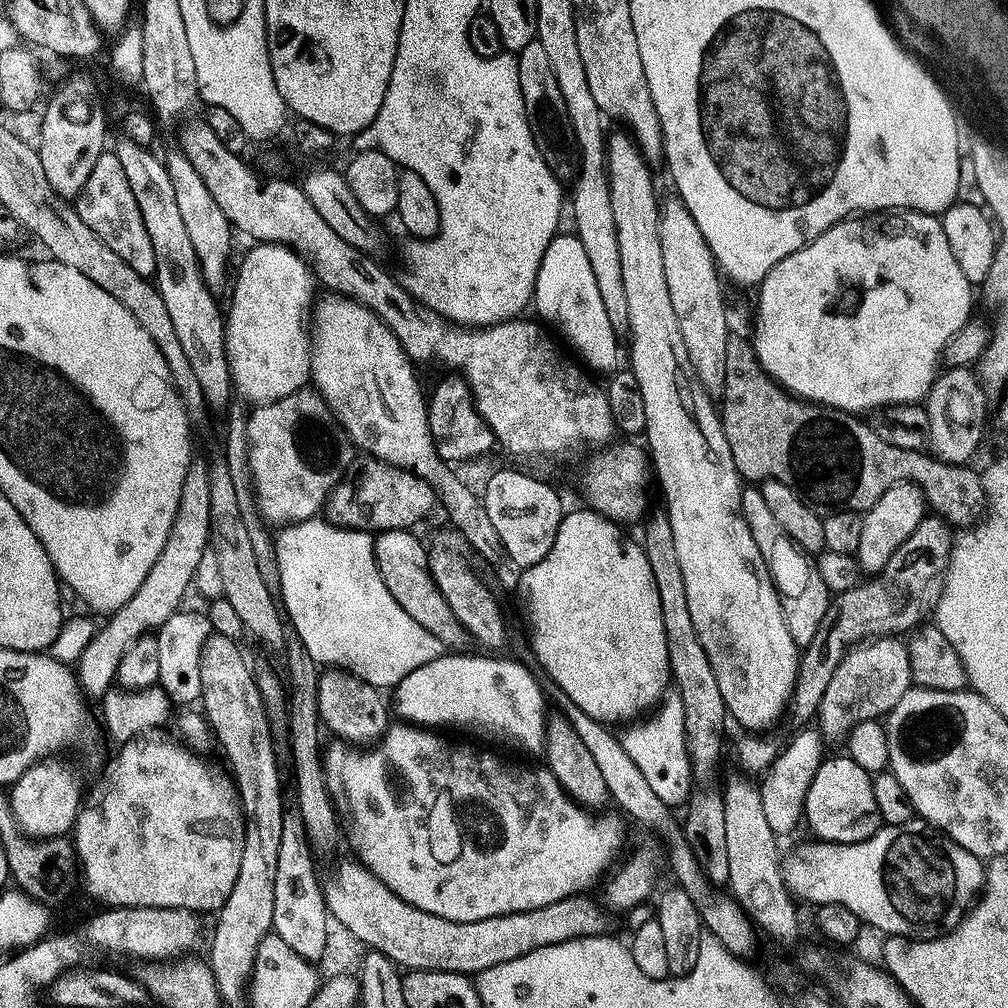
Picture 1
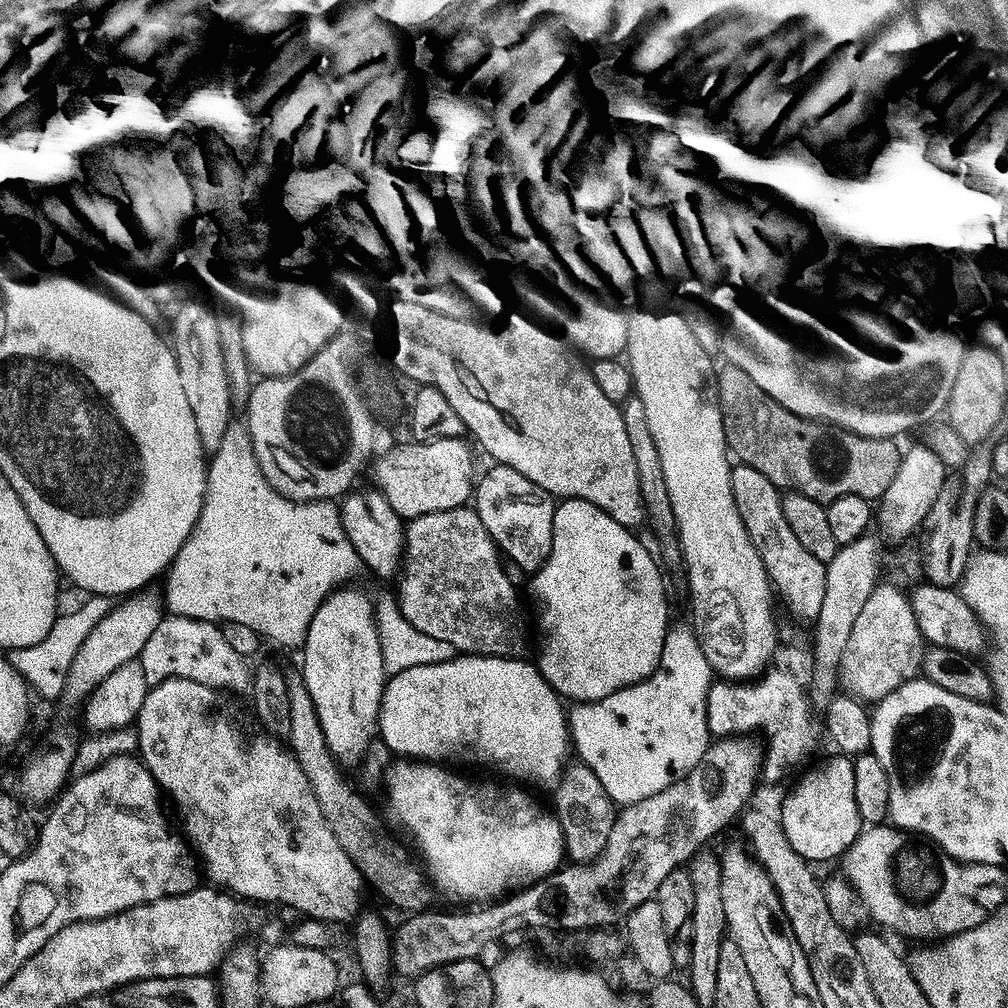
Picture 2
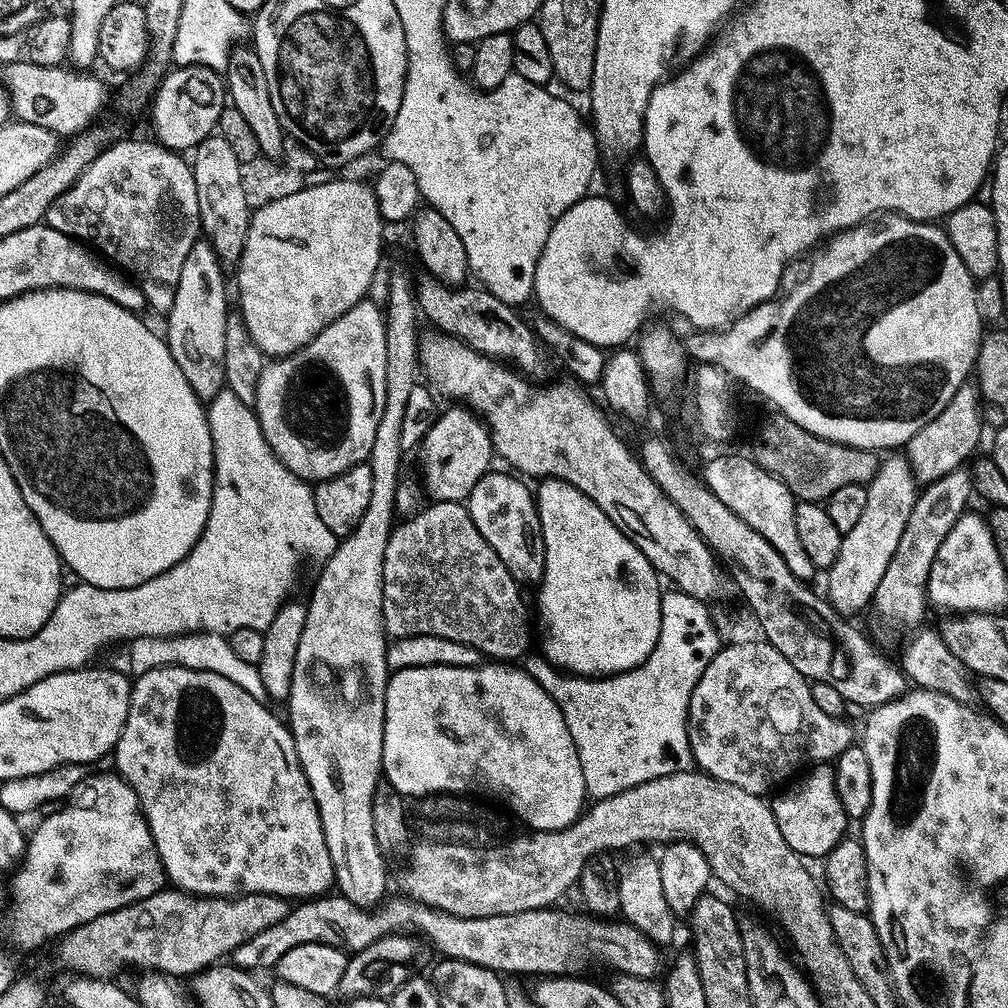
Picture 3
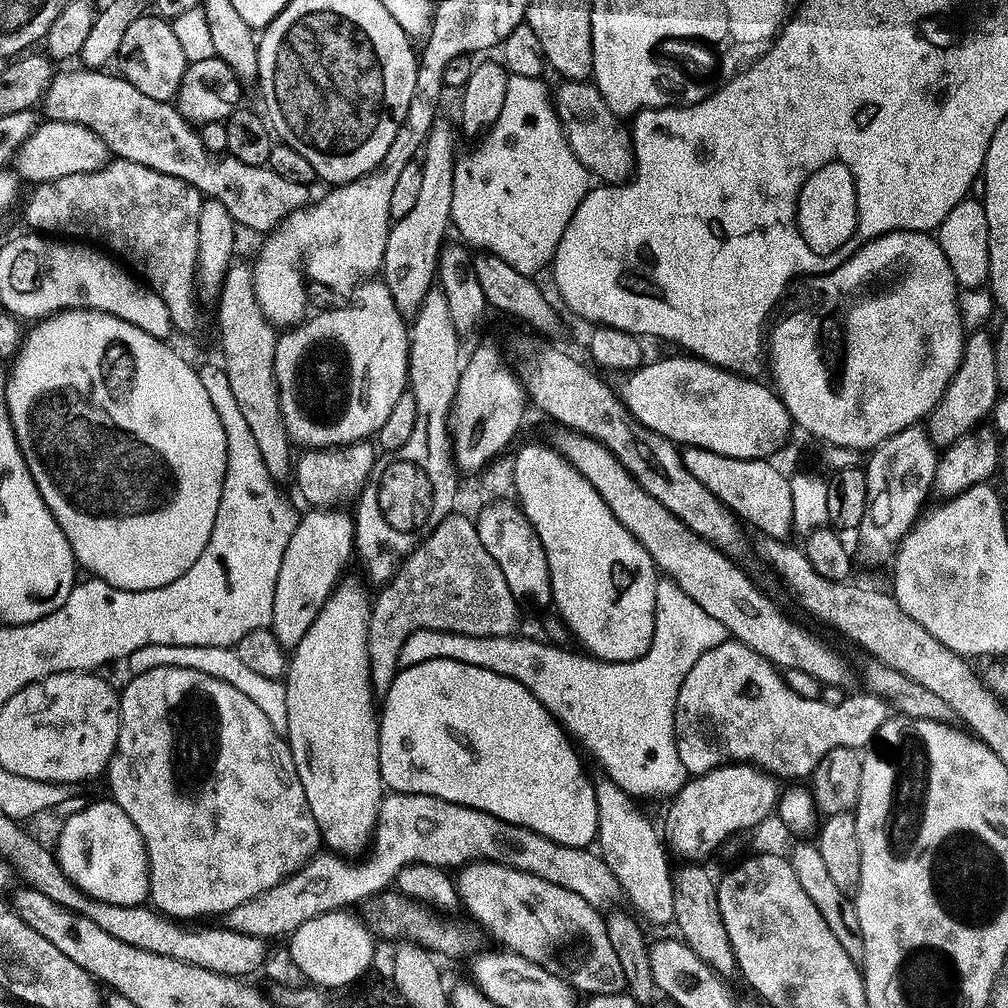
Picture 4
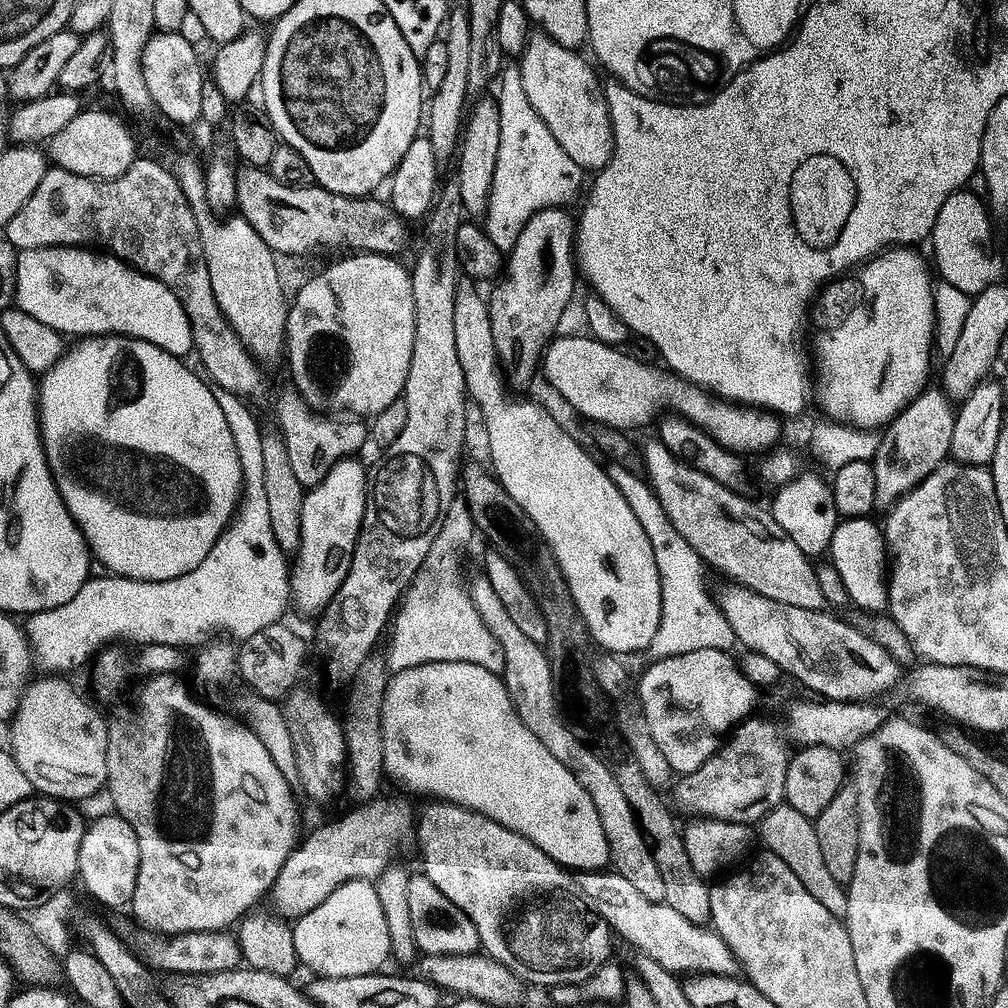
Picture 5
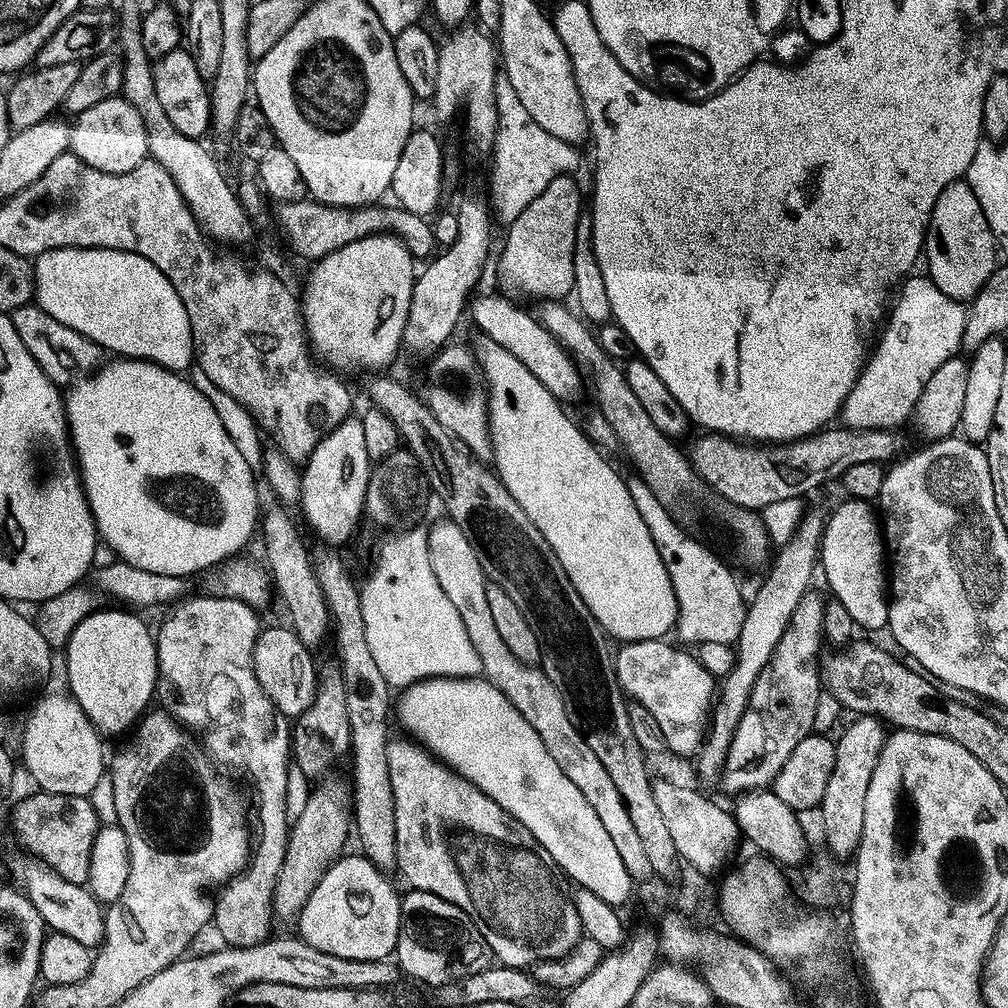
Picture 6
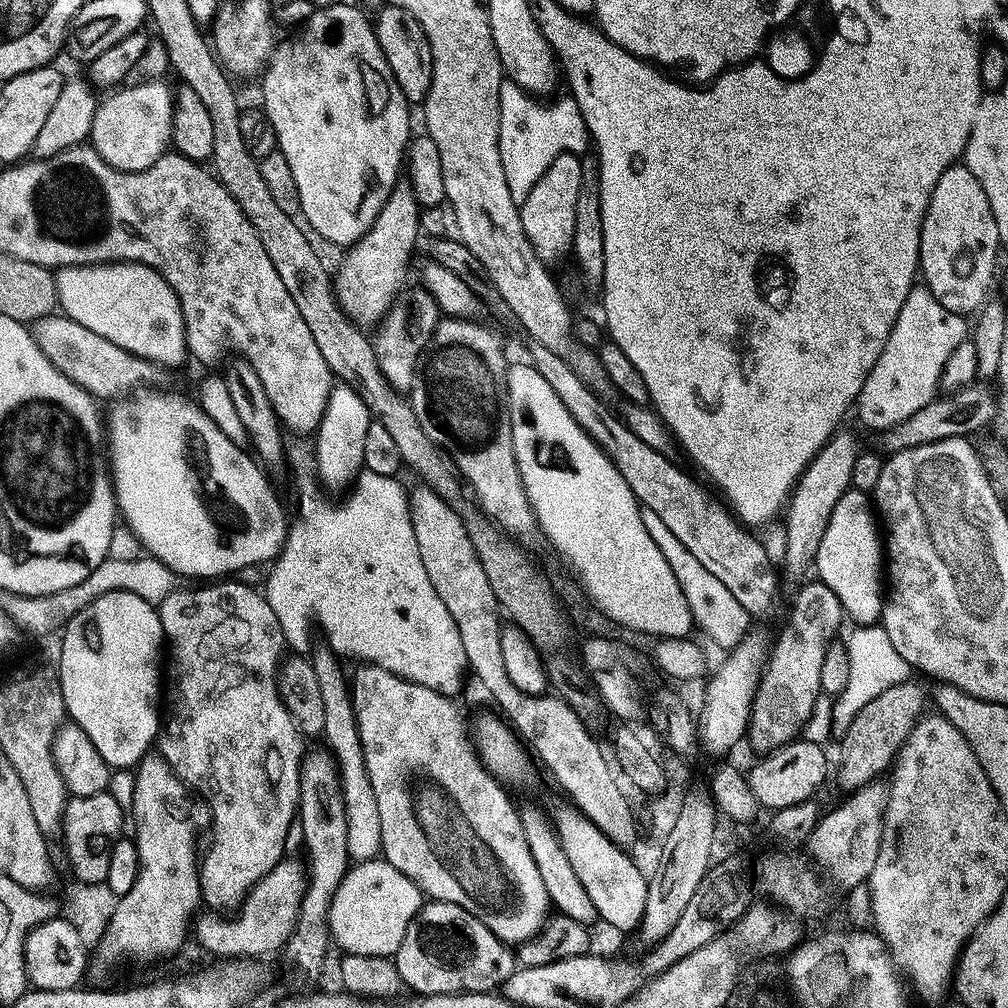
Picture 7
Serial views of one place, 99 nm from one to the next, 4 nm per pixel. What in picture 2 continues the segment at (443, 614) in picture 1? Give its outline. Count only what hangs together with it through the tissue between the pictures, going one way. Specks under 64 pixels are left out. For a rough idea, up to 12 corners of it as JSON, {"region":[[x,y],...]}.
{"region":[[352,490],[340,521],[382,579],[402,564],[405,521],[378,490]]}

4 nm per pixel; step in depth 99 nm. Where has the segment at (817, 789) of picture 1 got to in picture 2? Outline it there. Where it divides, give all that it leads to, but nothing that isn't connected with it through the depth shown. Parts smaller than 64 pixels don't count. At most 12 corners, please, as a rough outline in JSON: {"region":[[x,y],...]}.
{"region":[[832,754],[792,788],[780,825],[809,862],[860,837],[854,766]]}

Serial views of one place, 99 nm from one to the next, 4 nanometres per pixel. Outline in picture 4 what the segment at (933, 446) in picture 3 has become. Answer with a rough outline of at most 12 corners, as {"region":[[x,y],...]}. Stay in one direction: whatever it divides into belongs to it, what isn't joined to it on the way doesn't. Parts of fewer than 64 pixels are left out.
{"region":[[987,331],[964,341],[962,362],[926,420],[947,446],[993,415],[1002,389]]}

